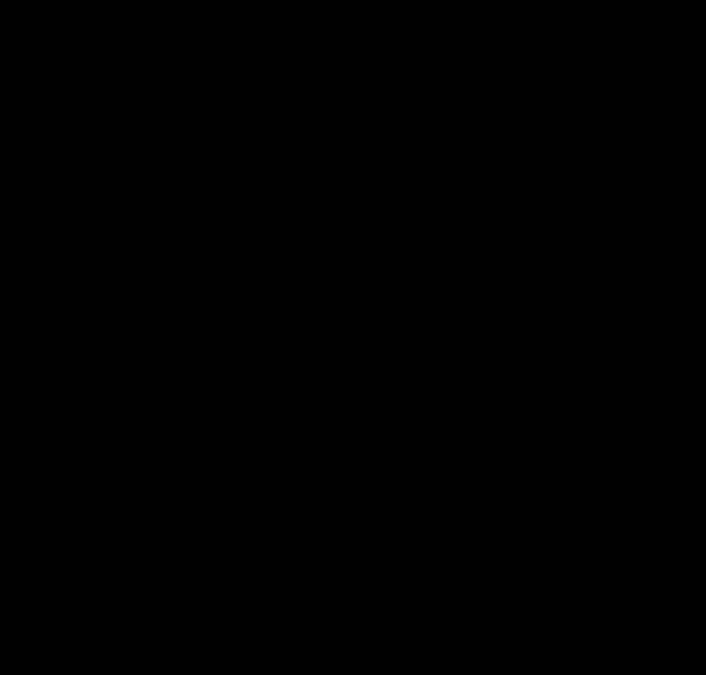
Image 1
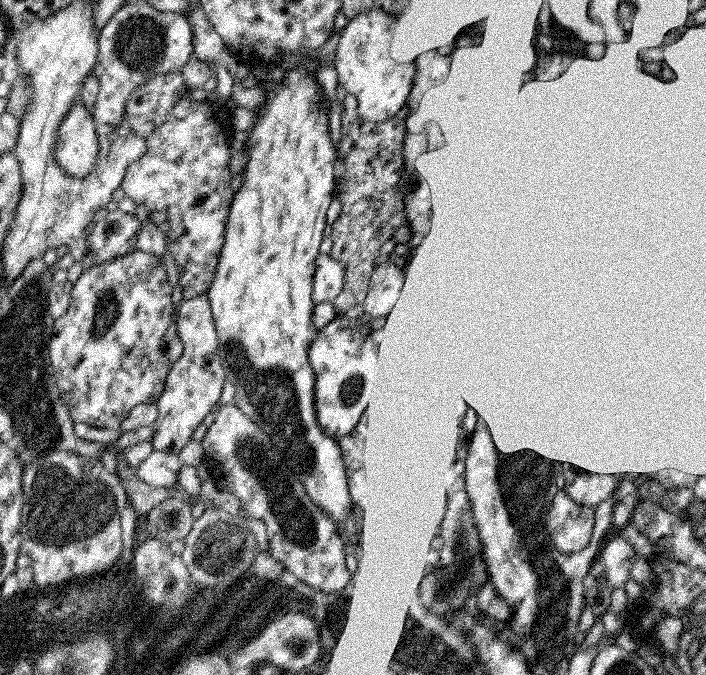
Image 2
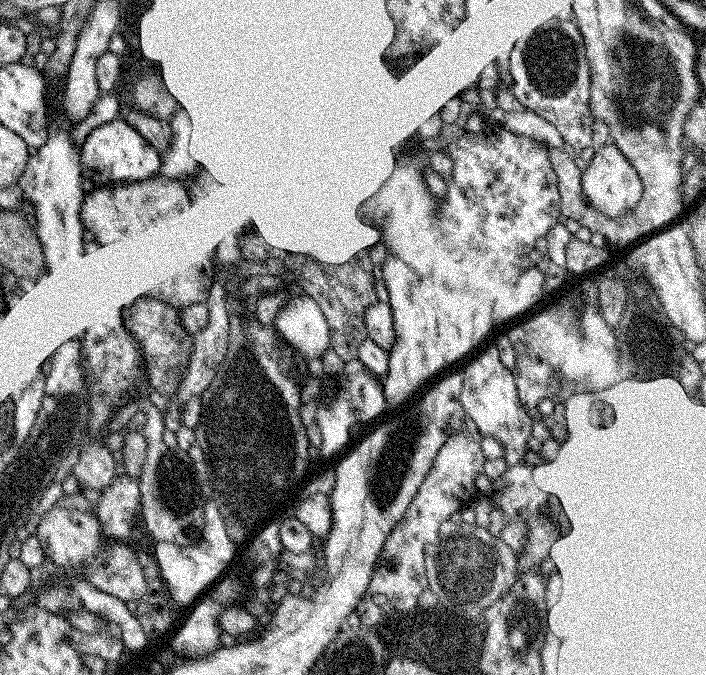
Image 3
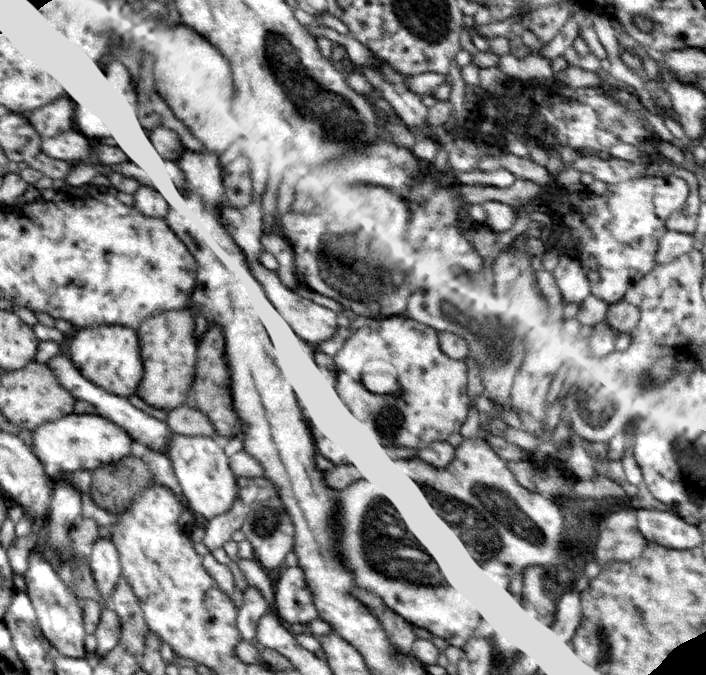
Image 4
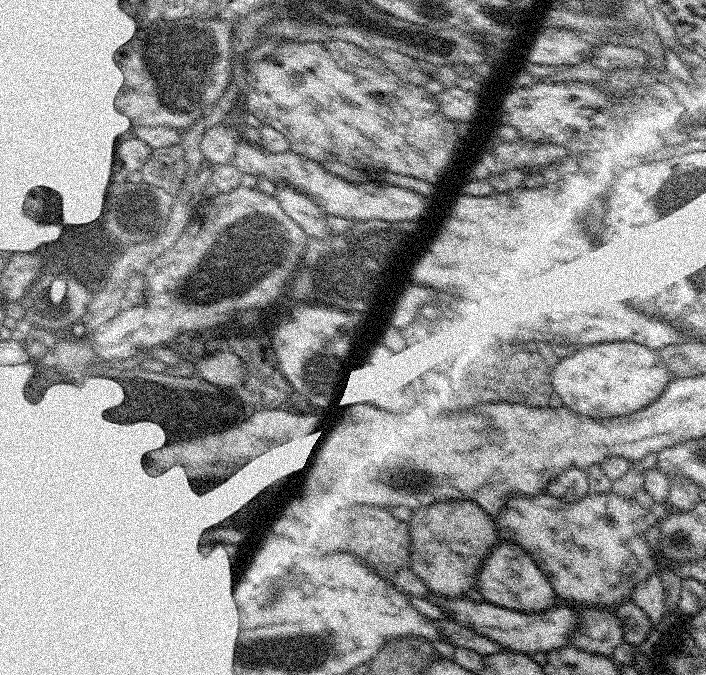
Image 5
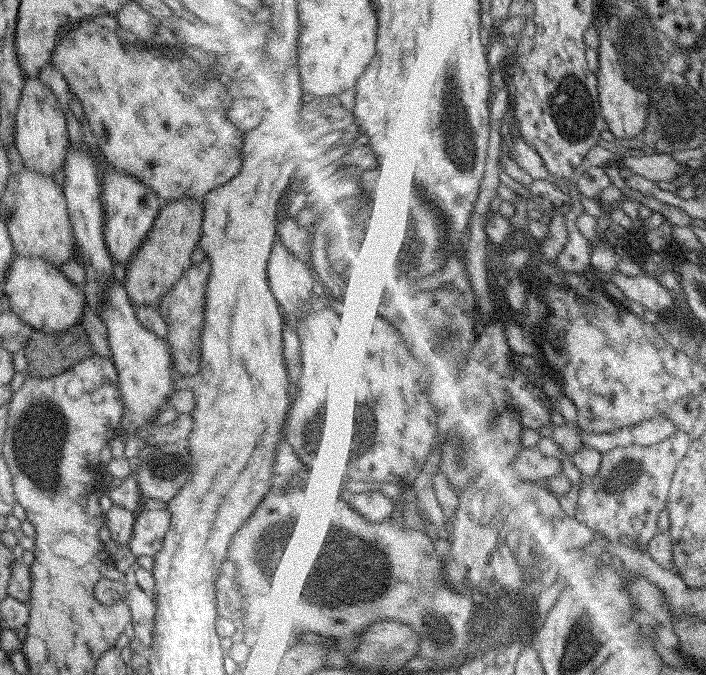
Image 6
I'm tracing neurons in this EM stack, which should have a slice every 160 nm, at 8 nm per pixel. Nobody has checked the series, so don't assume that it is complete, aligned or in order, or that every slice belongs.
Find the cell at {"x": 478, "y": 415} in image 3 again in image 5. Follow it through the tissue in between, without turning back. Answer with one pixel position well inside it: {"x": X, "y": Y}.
{"x": 385, "y": 201}

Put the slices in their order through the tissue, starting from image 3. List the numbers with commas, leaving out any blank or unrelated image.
3, 2, 5, 6, 4

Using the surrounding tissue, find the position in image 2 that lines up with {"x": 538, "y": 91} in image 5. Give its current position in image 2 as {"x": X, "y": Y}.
{"x": 116, "y": 125}

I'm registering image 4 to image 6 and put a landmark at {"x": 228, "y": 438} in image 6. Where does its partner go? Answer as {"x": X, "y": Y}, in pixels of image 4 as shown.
{"x": 285, "y": 482}

